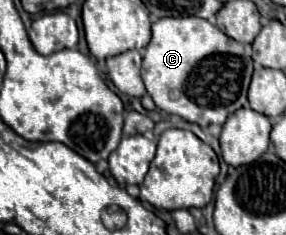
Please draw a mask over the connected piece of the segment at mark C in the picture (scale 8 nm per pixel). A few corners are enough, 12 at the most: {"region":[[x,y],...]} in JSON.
{"region":[[157,20],[157,108],[201,128],[247,106],[253,60],[207,20]]}

